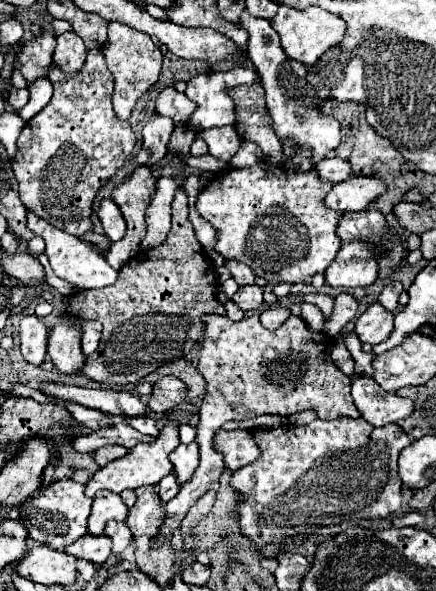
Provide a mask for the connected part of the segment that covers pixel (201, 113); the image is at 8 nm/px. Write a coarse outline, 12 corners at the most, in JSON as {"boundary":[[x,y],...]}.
{"boundary":[[235,67],[189,79],[185,95],[197,103],[187,125],[201,131],[235,123],[225,89],[257,81]]}

